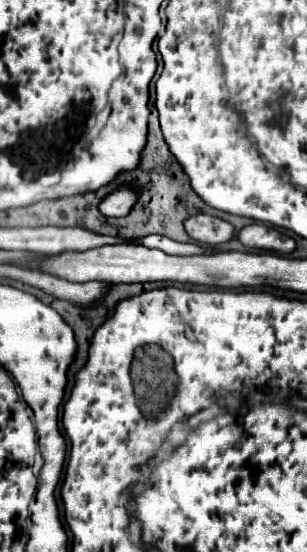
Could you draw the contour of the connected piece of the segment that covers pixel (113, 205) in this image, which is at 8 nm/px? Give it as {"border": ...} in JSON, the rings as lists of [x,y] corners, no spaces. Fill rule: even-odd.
{"border":[[[119,188],[117,192],[113,192],[111,196],[107,196],[99,208],[103,210],[103,216],[109,216],[109,218],[115,218],[115,216],[127,216],[131,206],[135,204],[137,200],[137,192],[129,190],[129,188]]]}

